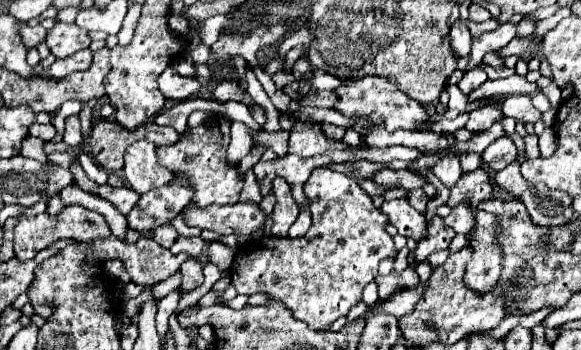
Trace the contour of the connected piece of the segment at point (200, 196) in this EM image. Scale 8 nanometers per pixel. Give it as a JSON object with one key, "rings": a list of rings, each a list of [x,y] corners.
{"rings":[[[212,114],[196,128],[186,126],[186,130],[180,134],[180,140],[176,144],[158,146],[156,156],[160,166],[166,166],[170,170],[184,170],[186,174],[192,174],[196,182],[196,194],[192,202],[196,202],[198,206],[208,206],[208,204],[224,206],[224,204],[236,204],[242,190],[242,178],[236,166],[232,166],[226,156],[228,144],[230,144],[230,118],[222,114]]]}

